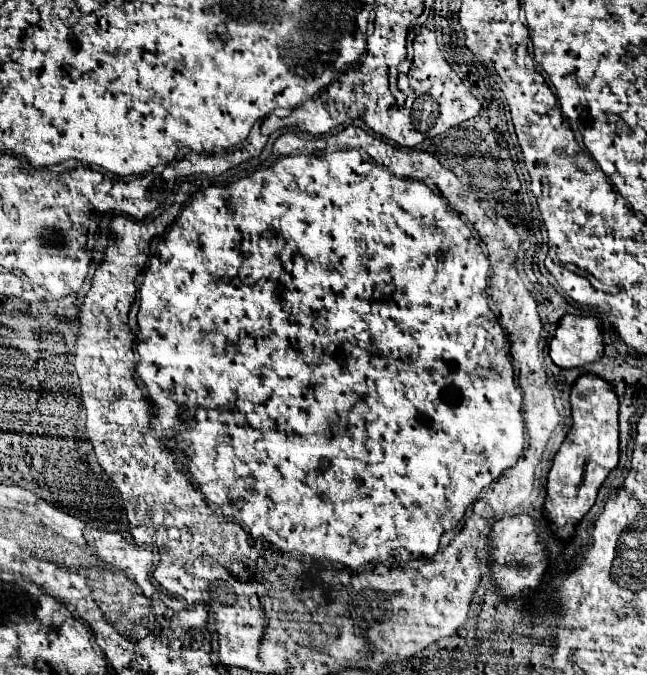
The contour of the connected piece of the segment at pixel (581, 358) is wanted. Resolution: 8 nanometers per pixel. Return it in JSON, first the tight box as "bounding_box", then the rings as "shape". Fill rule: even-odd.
{"bounding_box":[549,315,603,369],"shape":[[[565,315],[549,343],[549,355],[563,369],[593,363],[603,353],[603,337],[595,317]]]}

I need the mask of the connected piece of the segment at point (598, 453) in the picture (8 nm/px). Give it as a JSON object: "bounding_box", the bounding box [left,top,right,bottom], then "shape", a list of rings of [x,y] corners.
{"bounding_box":[545,375,619,539],"shape":[[[581,375],[571,389],[571,409],[573,427],[547,475],[545,517],[551,519],[551,529],[559,539],[571,537],[575,525],[593,507],[599,487],[619,463],[619,397],[613,387],[597,375]]]}

